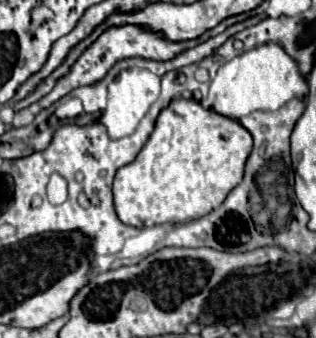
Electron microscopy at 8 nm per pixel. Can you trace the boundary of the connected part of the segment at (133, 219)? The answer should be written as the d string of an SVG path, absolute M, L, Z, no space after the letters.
M174 99L166 109L160 111L156 127L148 137L138 157L118 169L114 177L114 209L124 225L132 227L154 227L164 223L186 223L200 219L224 203L226 195L240 185L244 175L244 163L252 151L250 133L228 117L222 117L210 109L204 109L194 99Z

